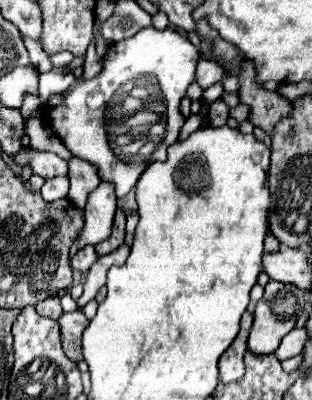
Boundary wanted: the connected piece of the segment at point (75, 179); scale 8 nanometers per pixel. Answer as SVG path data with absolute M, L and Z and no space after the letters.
M75 158L69 162L69 178L71 178L71 190L69 200L77 204L77 208L85 208L89 194L101 184L101 178L97 174L97 166Z

